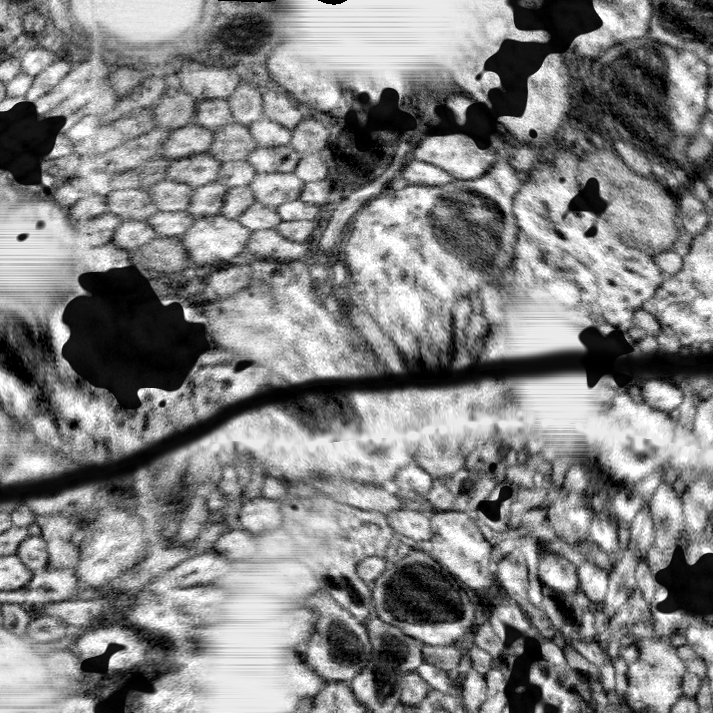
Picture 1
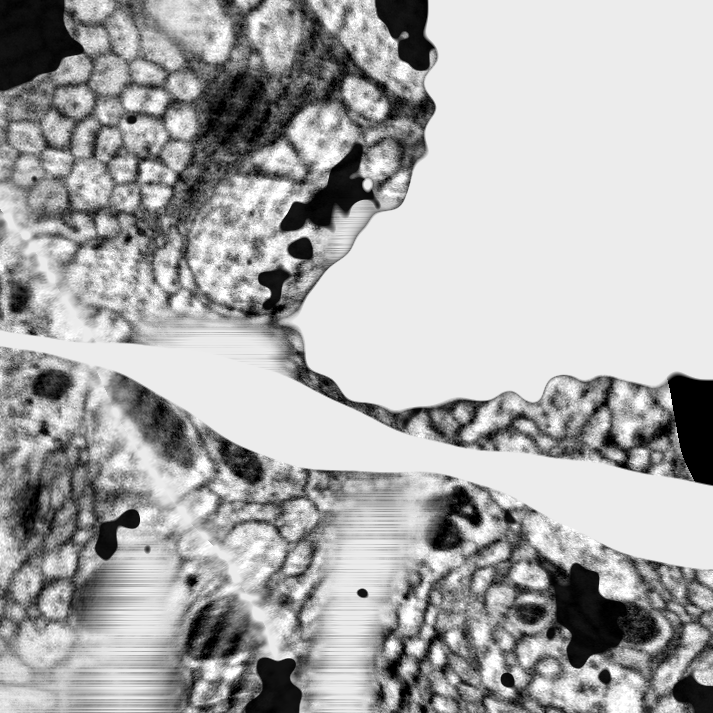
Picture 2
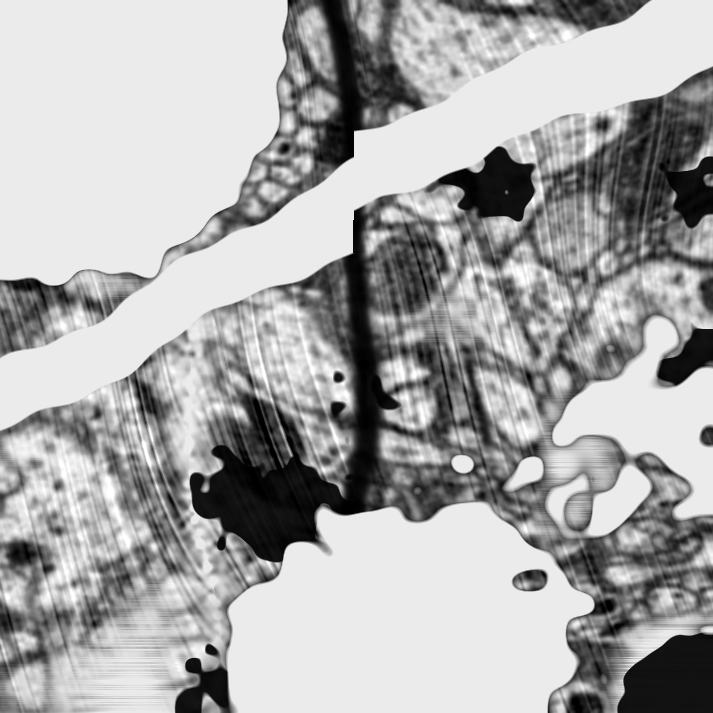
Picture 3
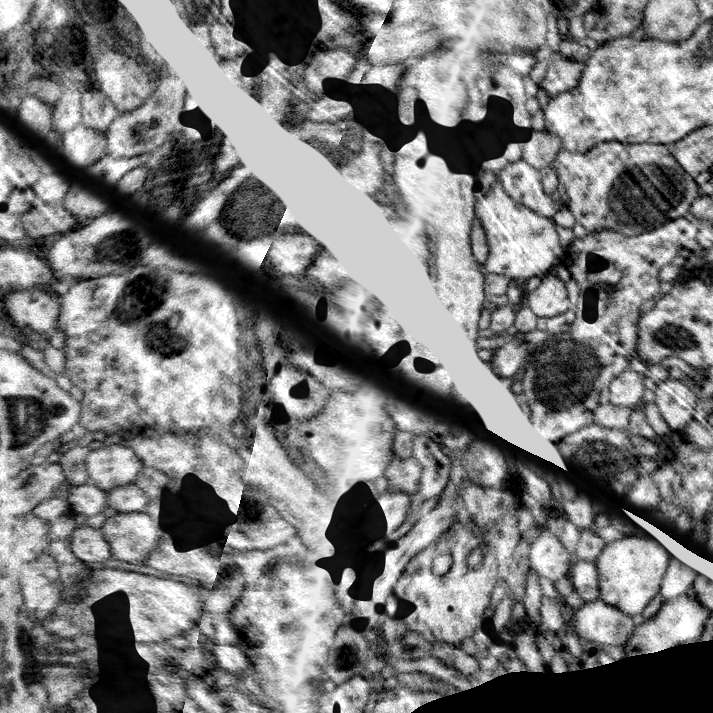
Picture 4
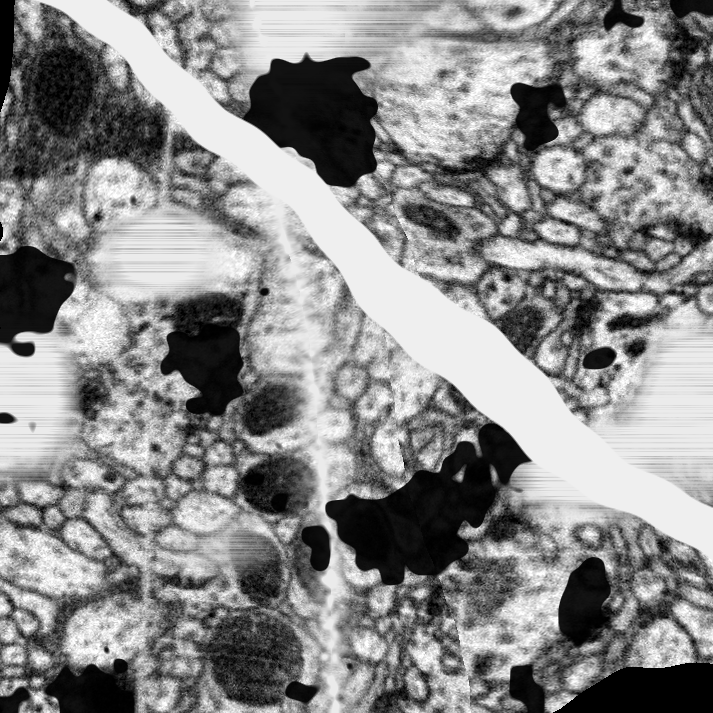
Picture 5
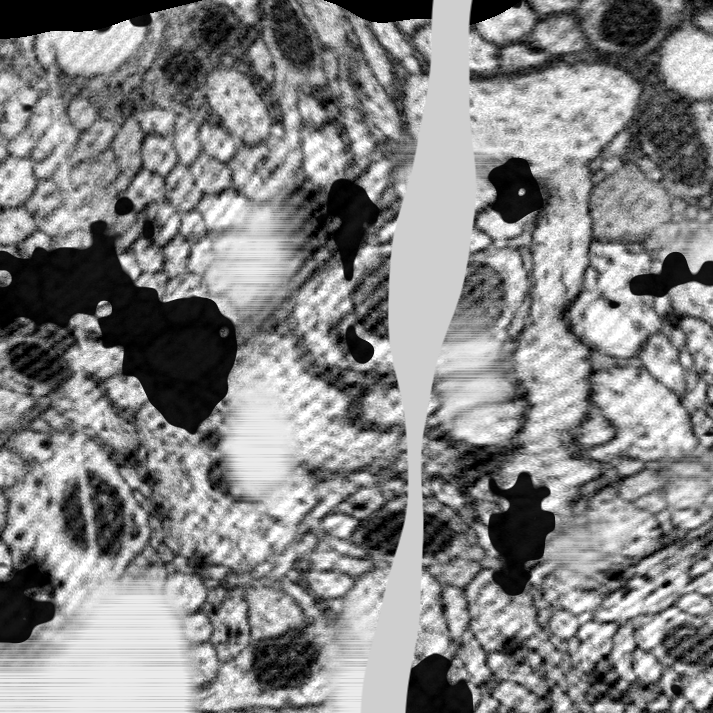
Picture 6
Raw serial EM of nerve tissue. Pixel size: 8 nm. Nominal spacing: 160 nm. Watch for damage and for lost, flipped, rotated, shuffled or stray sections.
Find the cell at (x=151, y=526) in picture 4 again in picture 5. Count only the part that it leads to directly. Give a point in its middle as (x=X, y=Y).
(x=204, y=512)

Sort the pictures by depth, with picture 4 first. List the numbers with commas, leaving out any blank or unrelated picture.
4, 6, 3, 1, 2, 5

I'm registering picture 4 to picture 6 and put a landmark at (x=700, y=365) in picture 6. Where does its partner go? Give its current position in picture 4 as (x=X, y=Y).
(x=552, y=176)

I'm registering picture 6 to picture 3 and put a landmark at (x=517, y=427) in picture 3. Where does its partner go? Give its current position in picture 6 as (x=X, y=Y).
(x=630, y=409)

